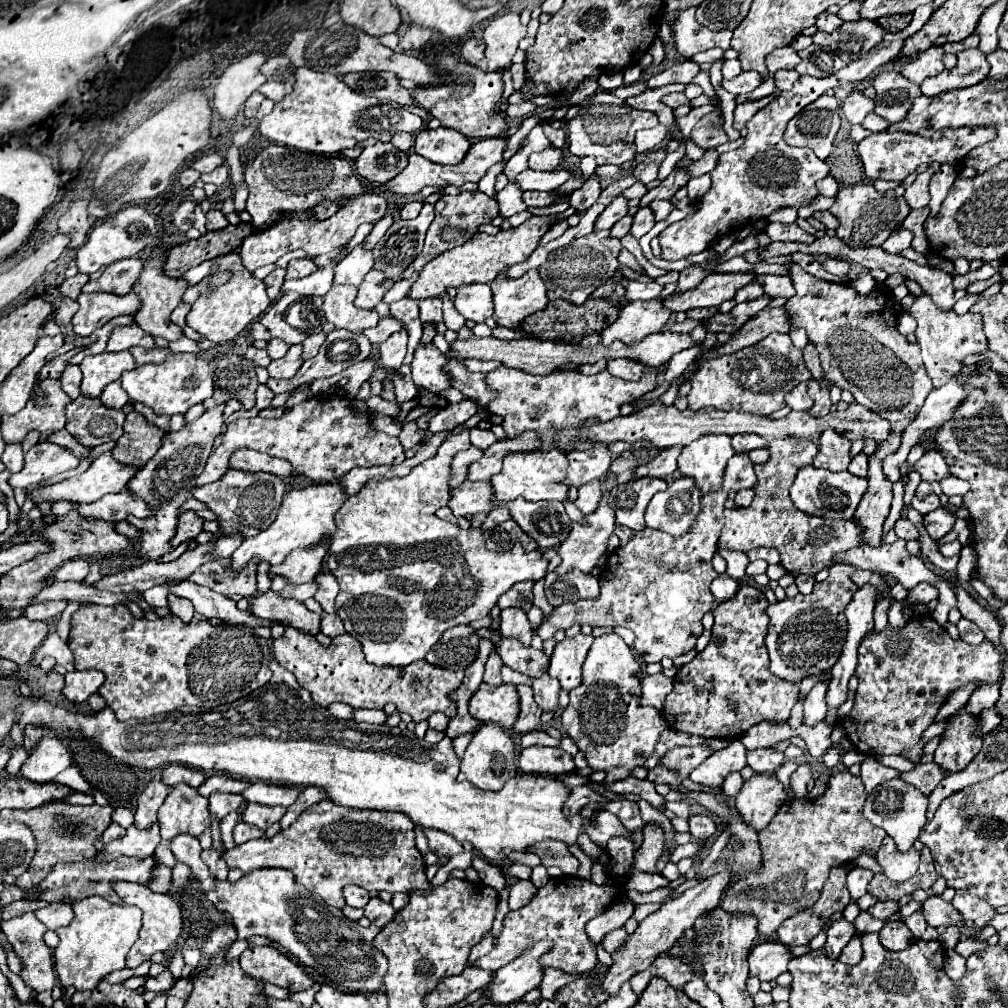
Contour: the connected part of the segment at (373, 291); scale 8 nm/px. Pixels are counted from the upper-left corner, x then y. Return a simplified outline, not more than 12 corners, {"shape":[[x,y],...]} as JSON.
{"shape":[[371,269],[359,285],[355,305],[375,309],[391,283]]}

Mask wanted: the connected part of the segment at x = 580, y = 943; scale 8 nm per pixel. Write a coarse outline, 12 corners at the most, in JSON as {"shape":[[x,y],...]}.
{"shape":[[643,827],[609,839],[609,879],[549,879],[475,965],[497,971],[541,939],[543,967],[597,967],[585,925],[625,897]]}

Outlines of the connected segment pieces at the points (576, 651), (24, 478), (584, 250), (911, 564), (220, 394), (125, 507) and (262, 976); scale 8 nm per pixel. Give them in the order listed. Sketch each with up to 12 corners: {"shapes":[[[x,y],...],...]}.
{"shapes":[[[579,633],[555,645],[549,675],[563,691],[581,685],[593,635]],[[45,439],[25,455],[9,485],[35,487],[81,463]],[[599,231],[539,267],[551,301],[585,303],[613,275],[623,245]],[[905,543],[855,547],[841,563],[883,571],[911,589],[923,581],[939,589],[935,621],[945,625],[955,593]],[[223,357],[215,369],[215,393],[205,409],[237,399],[255,407],[253,361]],[[127,491],[105,495],[95,503],[53,503],[53,515],[71,509],[83,517],[123,521],[129,513],[153,515],[145,501]],[[273,945],[247,947],[241,969],[289,991],[313,979]]]}

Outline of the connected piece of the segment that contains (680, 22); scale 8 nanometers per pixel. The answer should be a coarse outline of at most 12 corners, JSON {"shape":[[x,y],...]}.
{"shape":[[697,7],[667,11],[675,49],[691,59],[699,51],[731,47],[731,31],[709,31]]}

